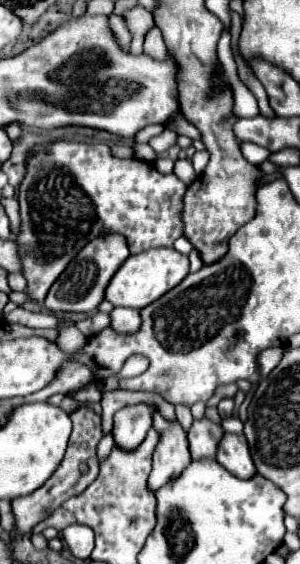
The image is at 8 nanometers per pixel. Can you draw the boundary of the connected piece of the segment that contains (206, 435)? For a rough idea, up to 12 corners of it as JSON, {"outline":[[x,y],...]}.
{"outline":[[208,419],[188,431],[192,459],[214,459],[224,429]]}

